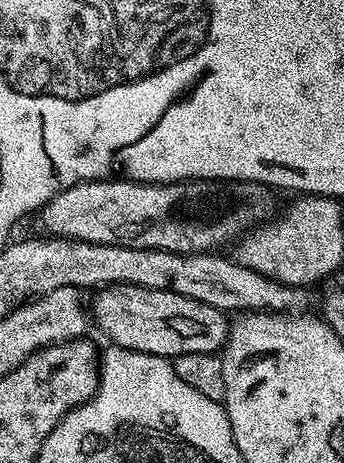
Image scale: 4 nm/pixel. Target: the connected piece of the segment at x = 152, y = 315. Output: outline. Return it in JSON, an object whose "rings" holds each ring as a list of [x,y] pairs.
{"rings":[[[106,286],[98,289],[91,306],[91,318],[114,346],[170,360],[187,352],[217,354],[229,338],[231,325],[226,311],[211,308],[199,300],[142,286]]]}

